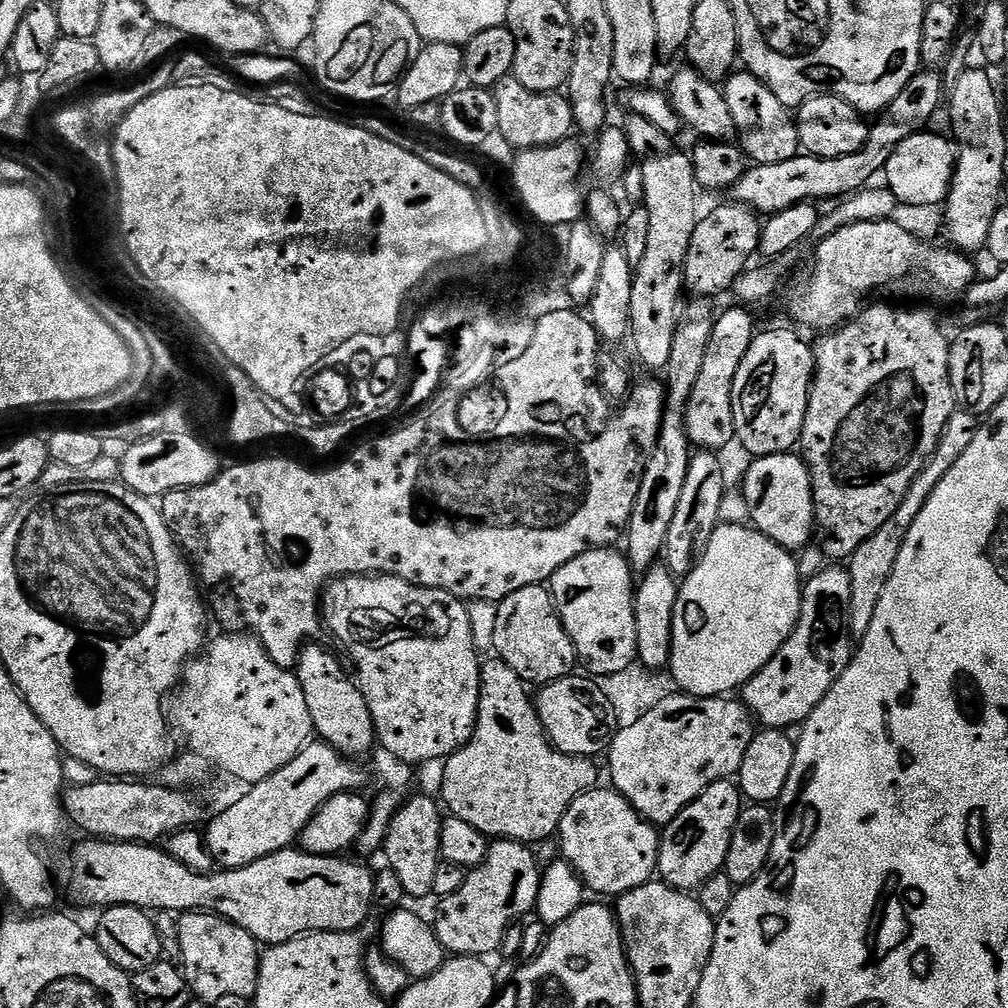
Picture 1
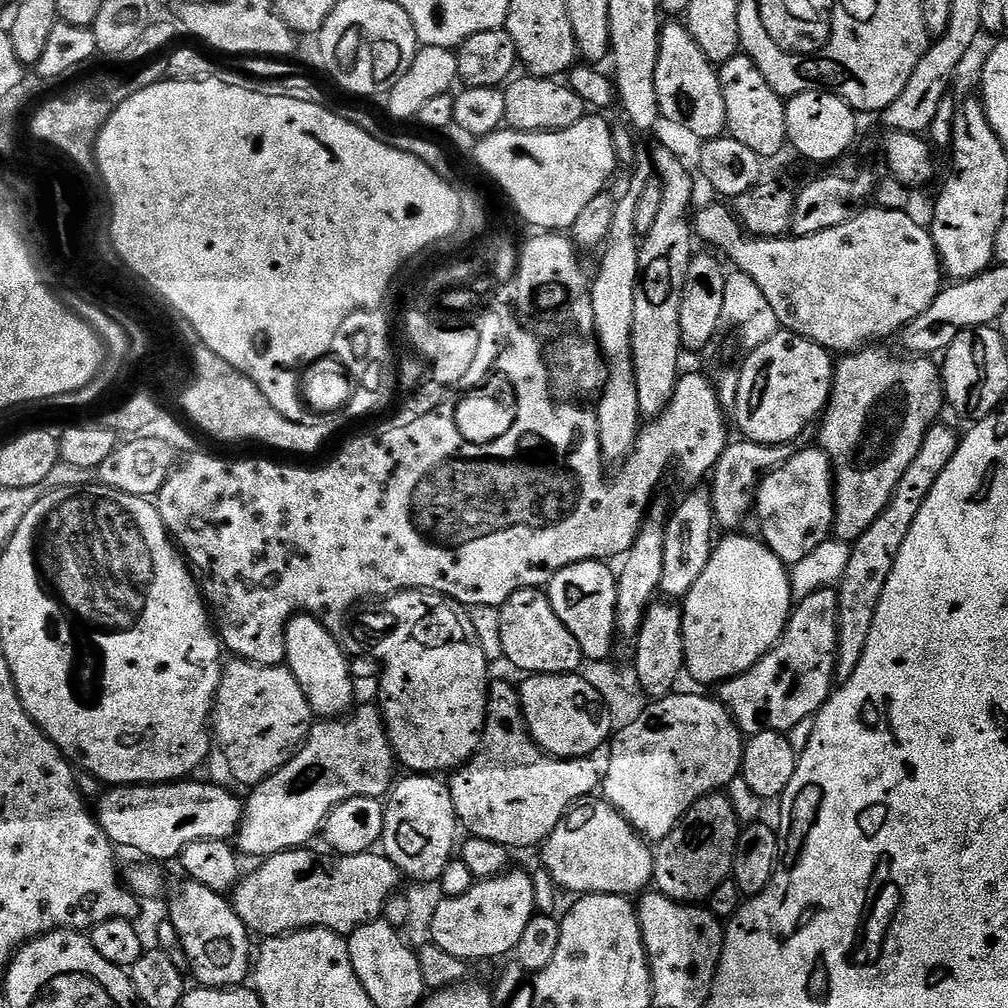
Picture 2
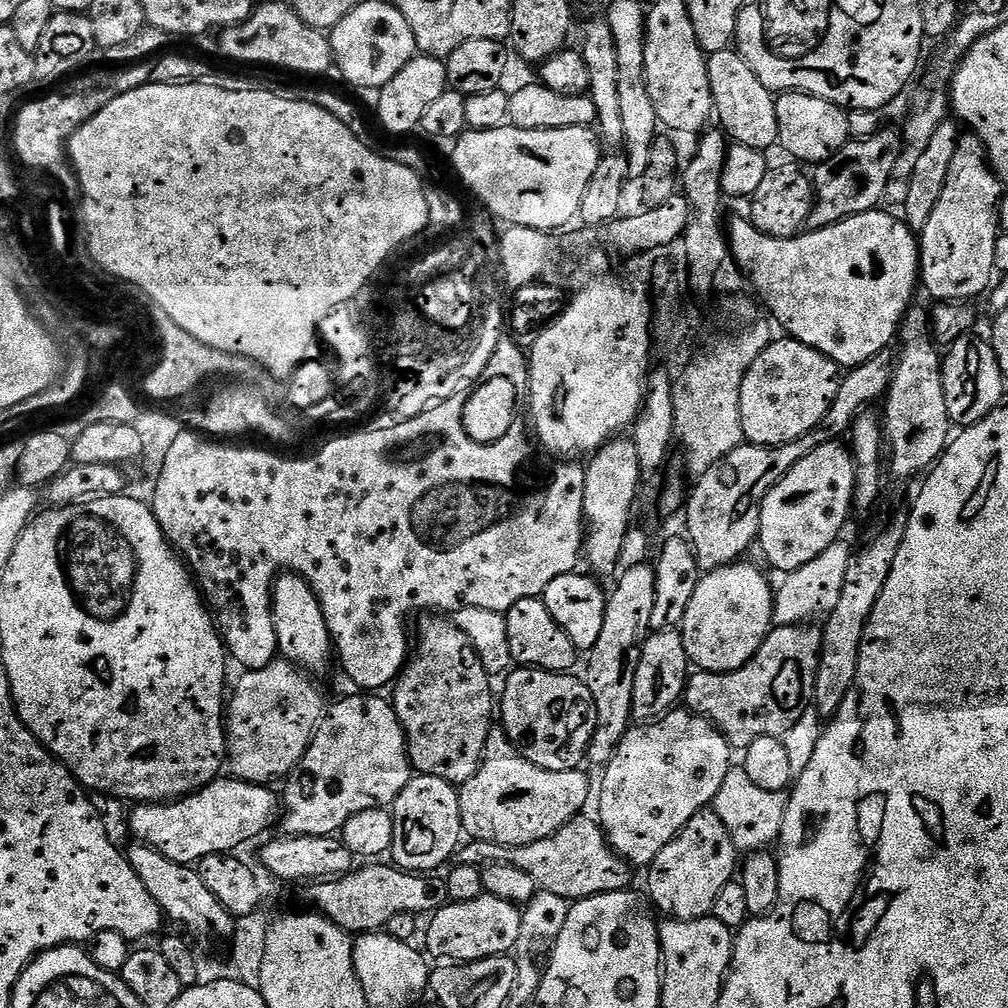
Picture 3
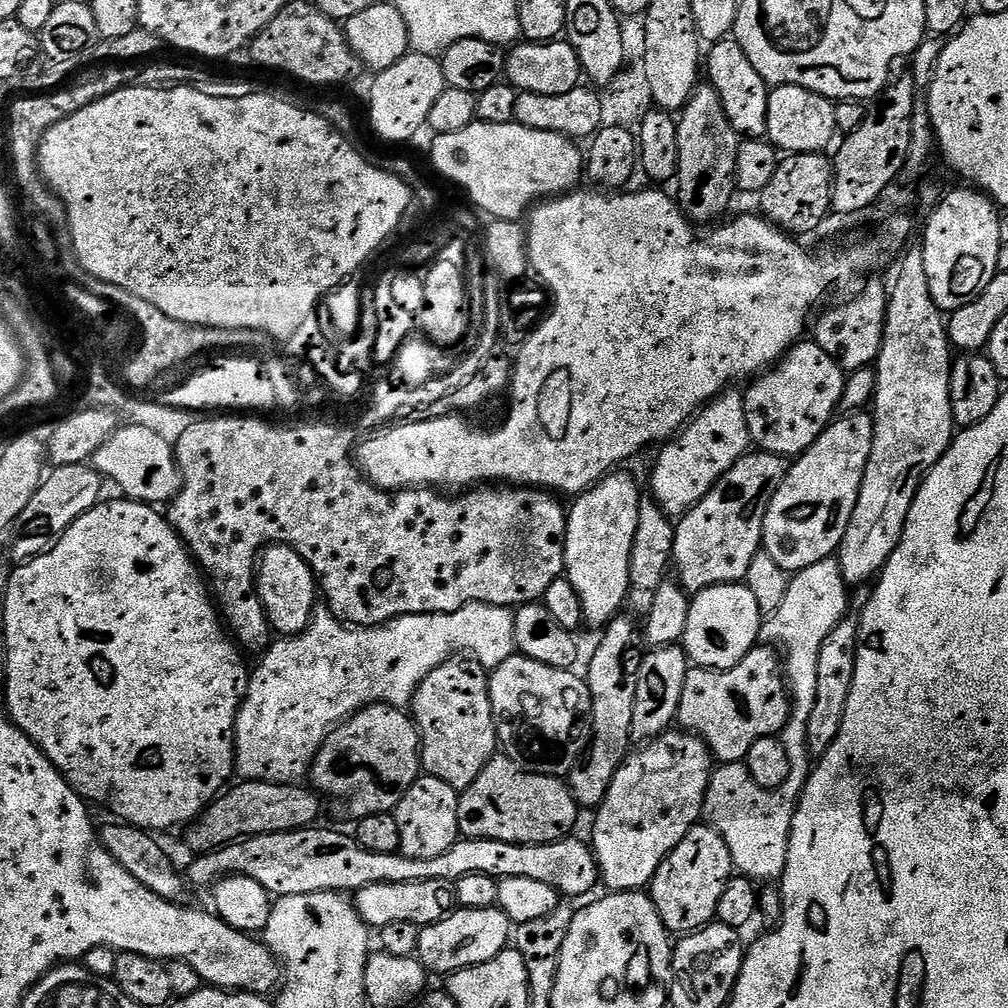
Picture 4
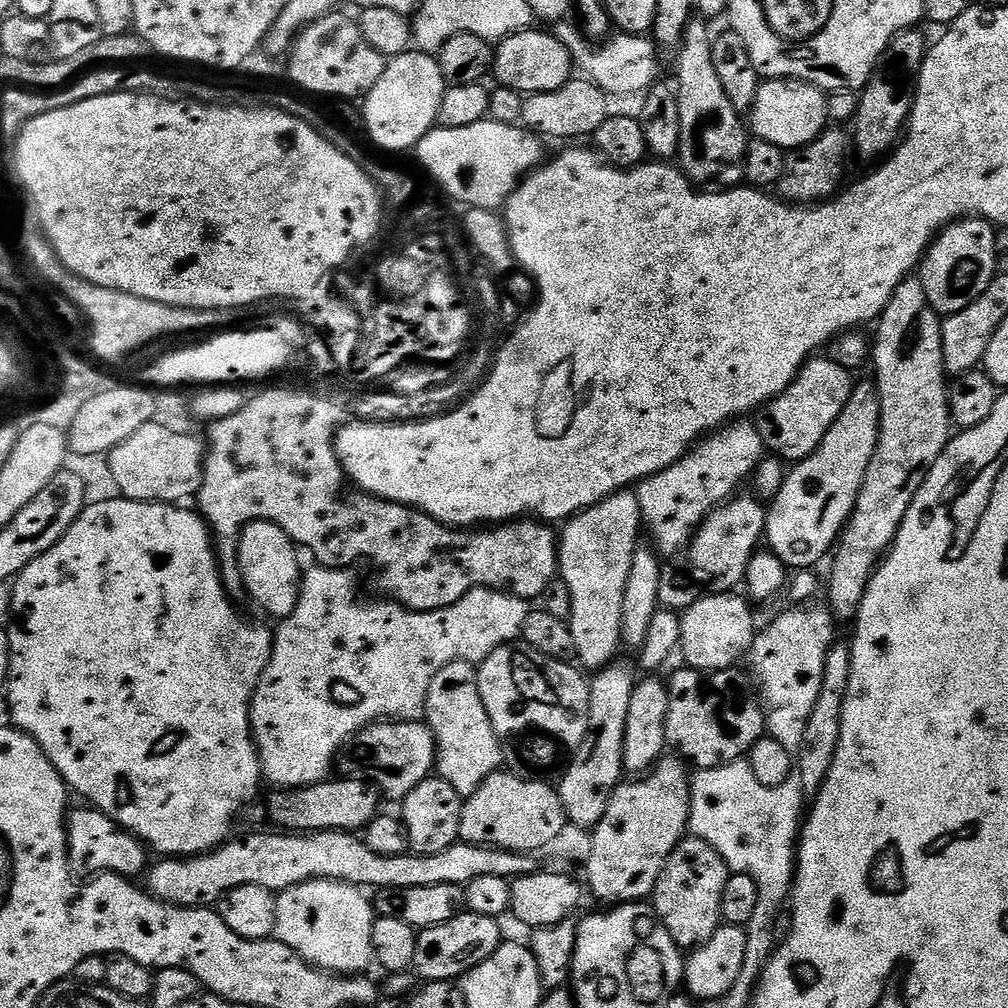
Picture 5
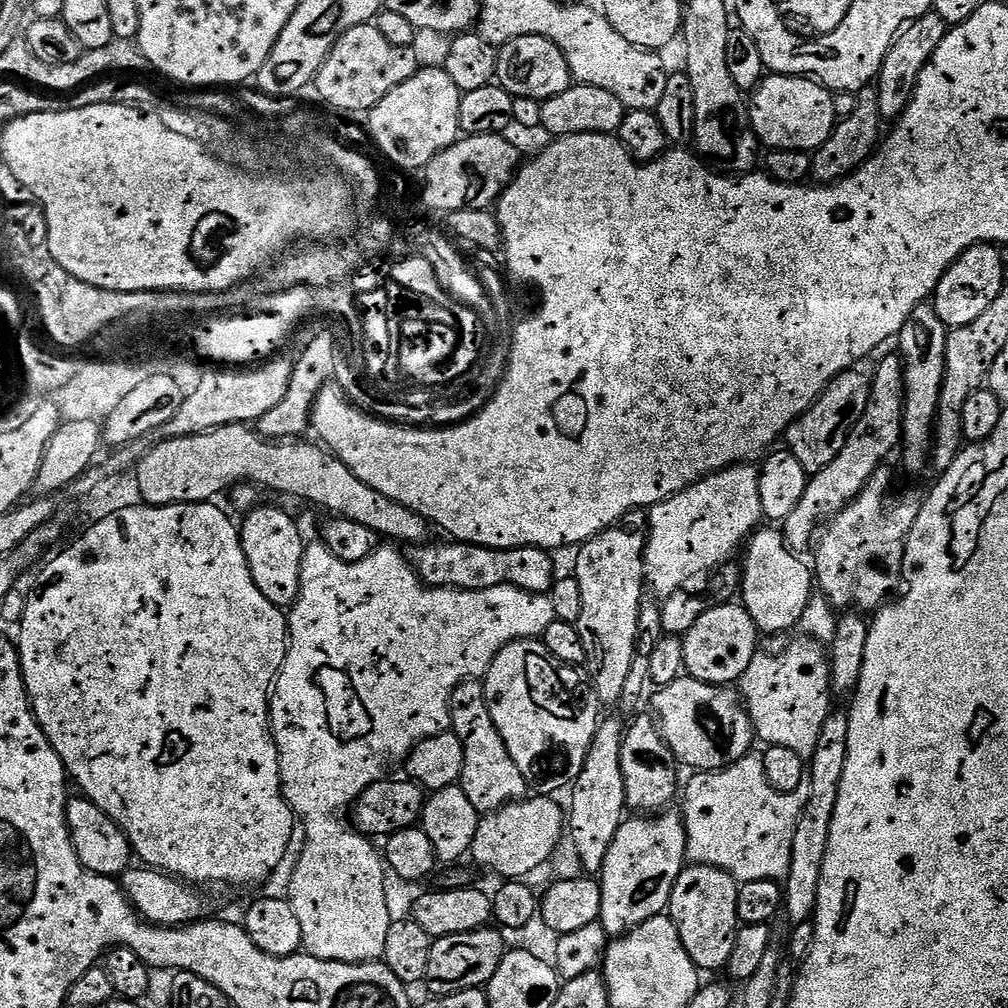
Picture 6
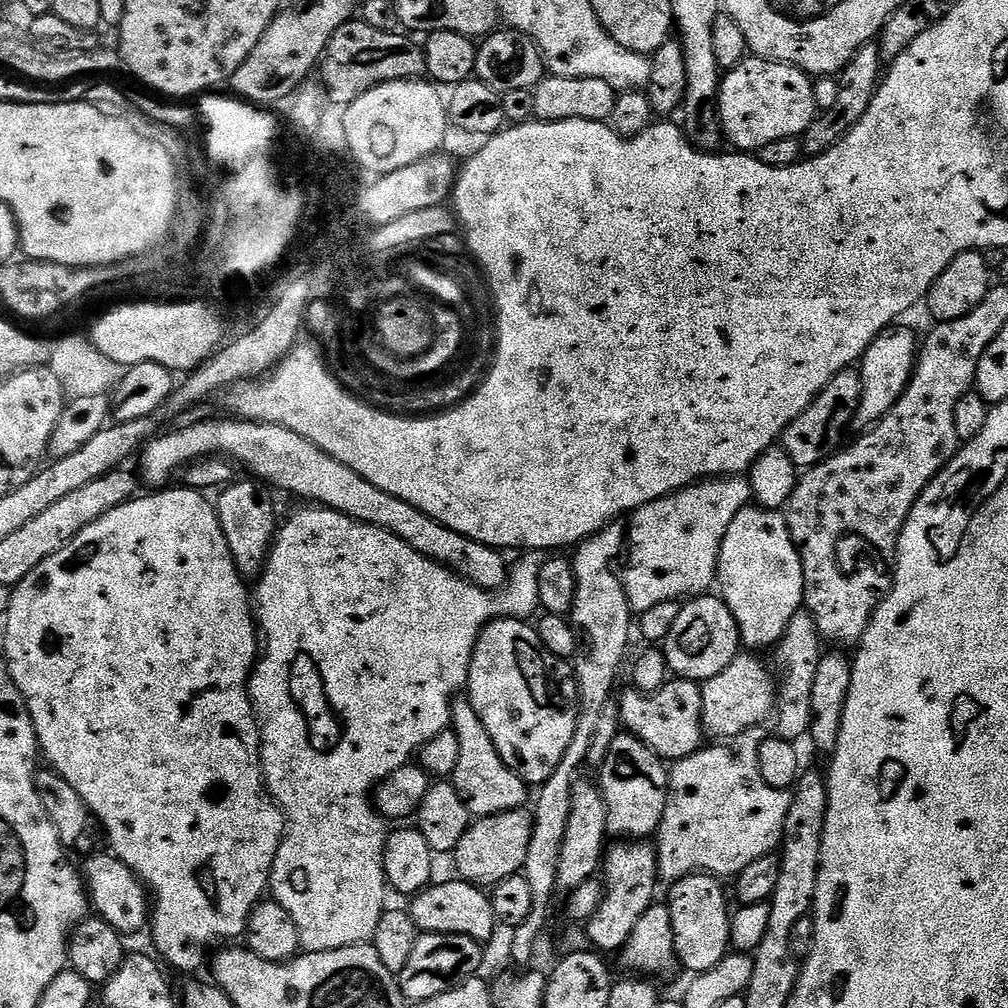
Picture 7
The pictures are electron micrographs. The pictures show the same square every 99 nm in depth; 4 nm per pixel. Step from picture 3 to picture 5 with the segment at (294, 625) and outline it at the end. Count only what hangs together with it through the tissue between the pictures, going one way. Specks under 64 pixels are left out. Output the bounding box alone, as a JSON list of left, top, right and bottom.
[236,520,302,622]

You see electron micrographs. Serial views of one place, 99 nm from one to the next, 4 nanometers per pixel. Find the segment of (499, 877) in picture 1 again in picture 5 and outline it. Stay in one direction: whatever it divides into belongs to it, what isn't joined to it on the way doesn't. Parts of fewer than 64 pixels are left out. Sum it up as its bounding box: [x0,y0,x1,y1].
[412,910,502,982]

